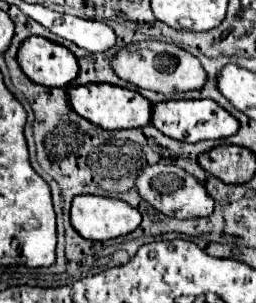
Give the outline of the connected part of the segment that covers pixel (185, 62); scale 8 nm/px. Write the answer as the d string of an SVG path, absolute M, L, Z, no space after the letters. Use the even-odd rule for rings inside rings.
M141 41L141 43L127 45L125 49L117 51L111 67L121 79L133 83L139 89L151 89L151 91L167 93L167 95L203 89L207 83L205 69L201 67L195 55L191 55L189 51L177 45L163 43L163 41Z

